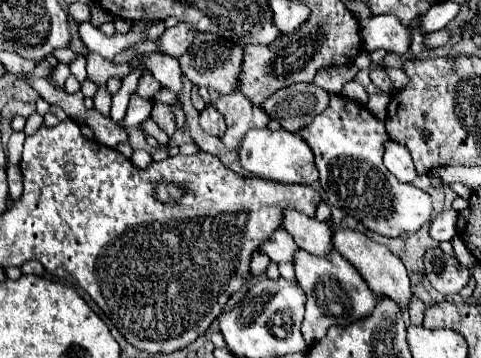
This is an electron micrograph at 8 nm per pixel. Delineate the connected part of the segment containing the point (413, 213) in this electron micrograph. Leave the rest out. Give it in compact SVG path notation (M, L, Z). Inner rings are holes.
M331 92L331 102L325 108L325 112L321 112L319 116L313 118L311 124L307 124L305 128L301 128L299 136L307 142L307 146L313 150L315 156L315 166L321 174L319 182L329 198L329 202L337 208L341 208L343 212L351 214L353 218L357 218L363 226L367 226L373 232L379 232L383 236L389 238L397 238L405 232L415 232L419 230L423 224L431 222L431 196L419 188L415 188L413 184L401 184L383 164L383 150L381 144L385 144L385 138L389 138L385 134L385 124L381 120L377 120L365 106Z

